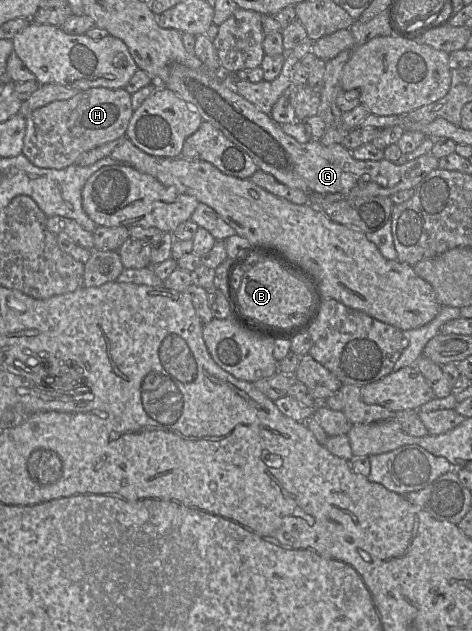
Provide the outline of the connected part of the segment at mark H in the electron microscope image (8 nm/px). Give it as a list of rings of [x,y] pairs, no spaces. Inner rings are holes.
[[[125,88],[79,91],[68,100],[51,102],[26,117],[22,153],[40,168],[64,169],[75,165],[83,153],[125,137],[133,112],[131,94]]]

